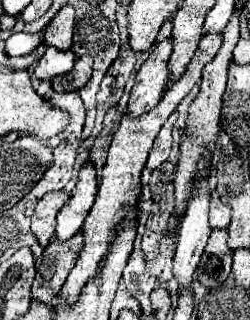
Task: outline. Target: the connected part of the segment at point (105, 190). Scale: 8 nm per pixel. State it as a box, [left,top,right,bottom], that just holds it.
[56,33,222,303]

